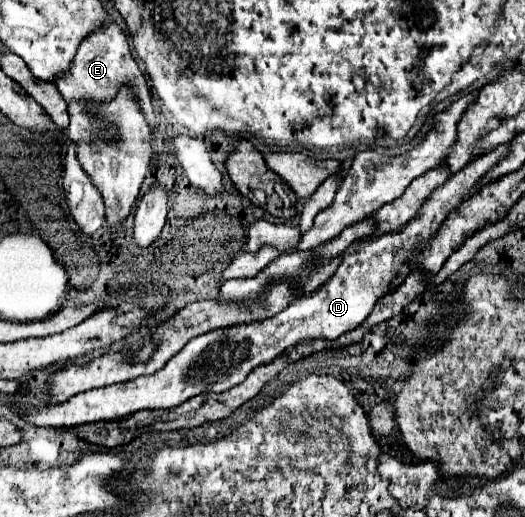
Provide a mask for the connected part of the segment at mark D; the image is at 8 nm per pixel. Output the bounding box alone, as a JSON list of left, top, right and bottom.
[18,144,508,427]

